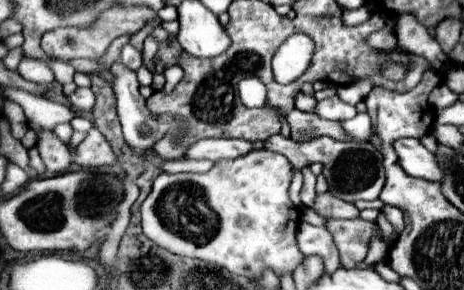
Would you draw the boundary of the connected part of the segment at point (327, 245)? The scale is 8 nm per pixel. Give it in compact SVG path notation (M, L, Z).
M302 222L298 226L296 240L304 254L320 254L324 258L326 272L332 272L340 266L338 250L334 246L332 234L326 228L318 228L308 222Z

